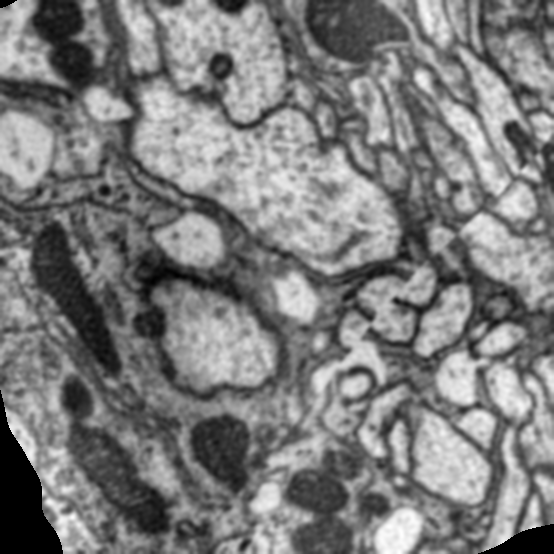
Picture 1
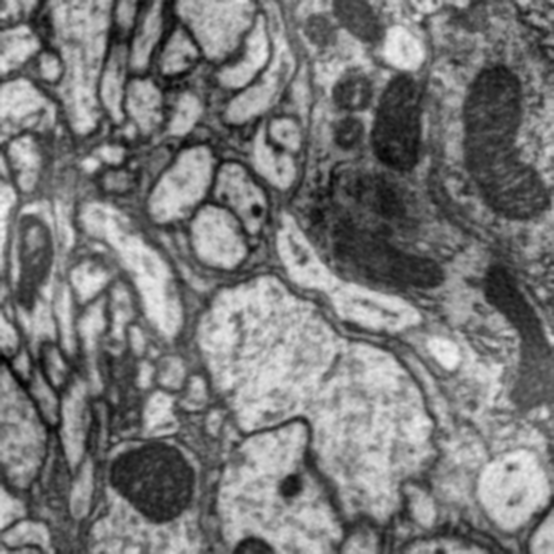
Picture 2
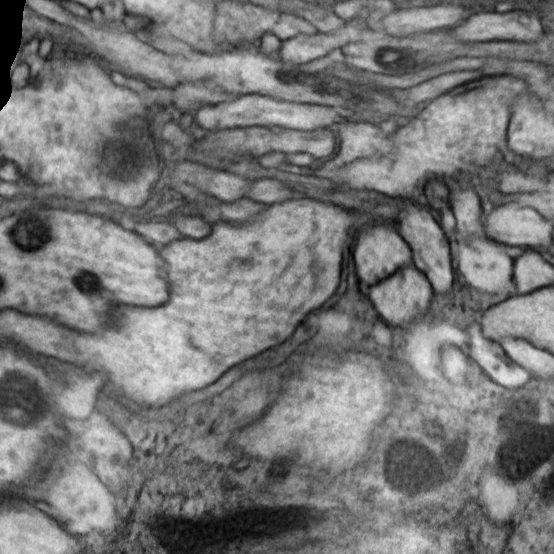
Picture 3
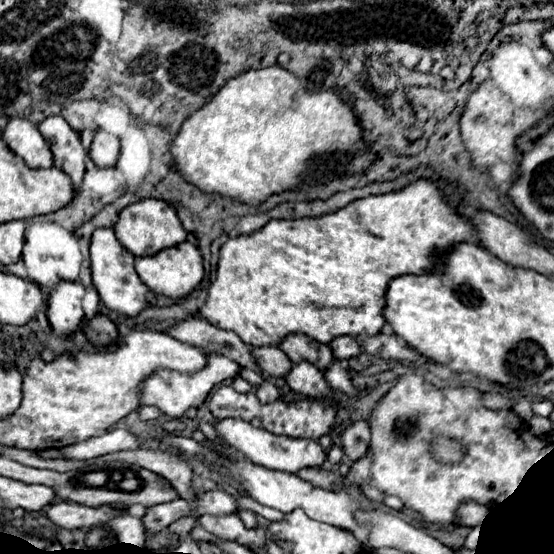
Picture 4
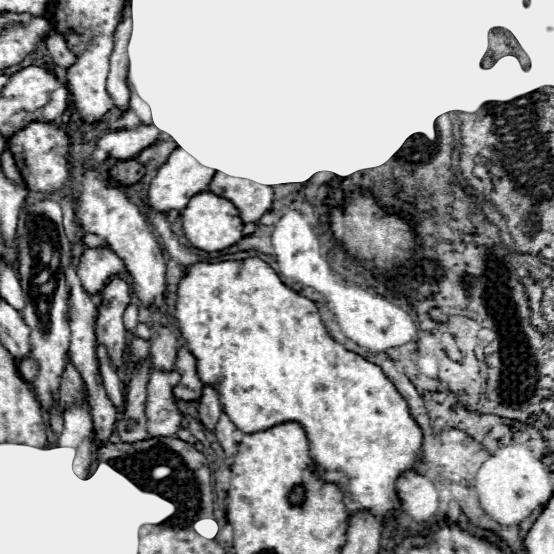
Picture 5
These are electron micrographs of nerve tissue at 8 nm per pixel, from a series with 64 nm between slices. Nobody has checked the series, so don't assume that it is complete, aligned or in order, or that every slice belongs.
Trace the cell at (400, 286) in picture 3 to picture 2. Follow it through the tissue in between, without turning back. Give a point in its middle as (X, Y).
(234, 186)

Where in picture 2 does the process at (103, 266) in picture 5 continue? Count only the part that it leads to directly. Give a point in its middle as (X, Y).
(86, 279)

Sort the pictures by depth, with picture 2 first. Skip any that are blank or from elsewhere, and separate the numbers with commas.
2, 5, 1, 3, 4

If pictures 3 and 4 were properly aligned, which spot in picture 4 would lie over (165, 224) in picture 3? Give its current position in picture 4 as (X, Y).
(378, 355)

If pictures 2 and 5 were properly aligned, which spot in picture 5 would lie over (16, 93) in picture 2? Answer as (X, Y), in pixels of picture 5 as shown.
(23, 86)

